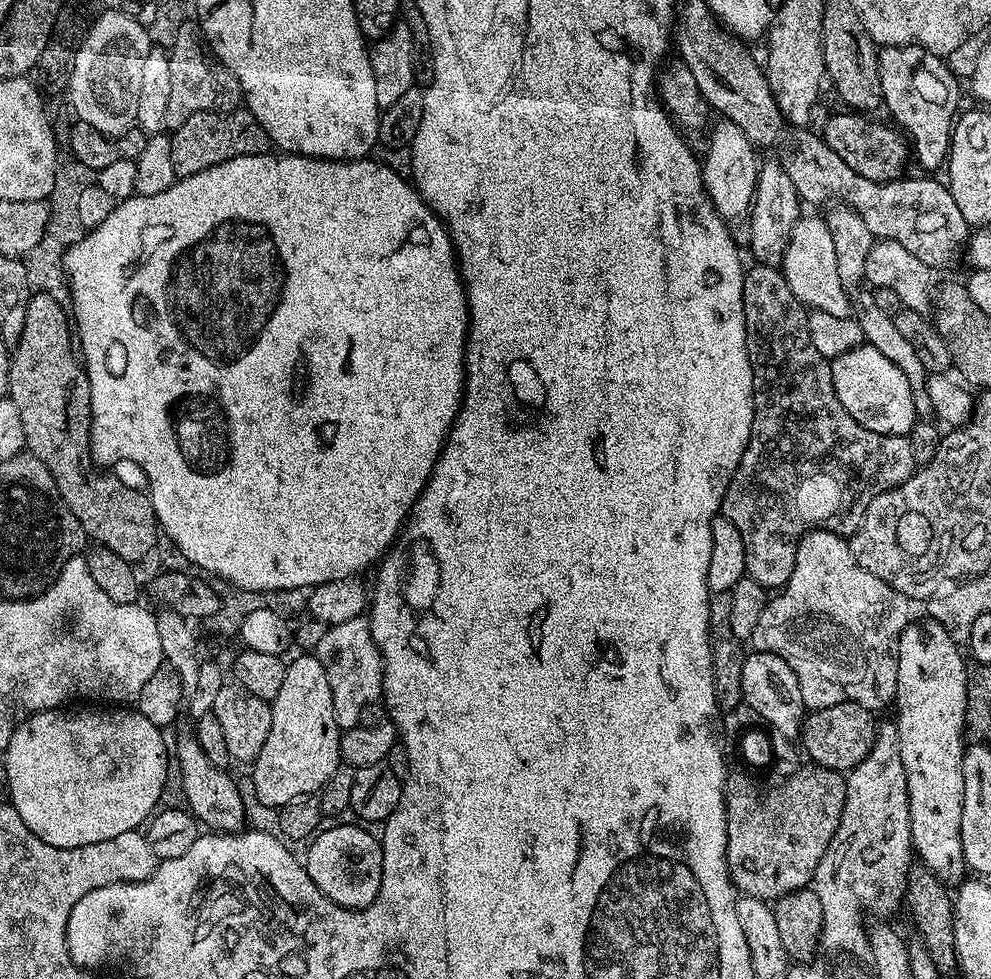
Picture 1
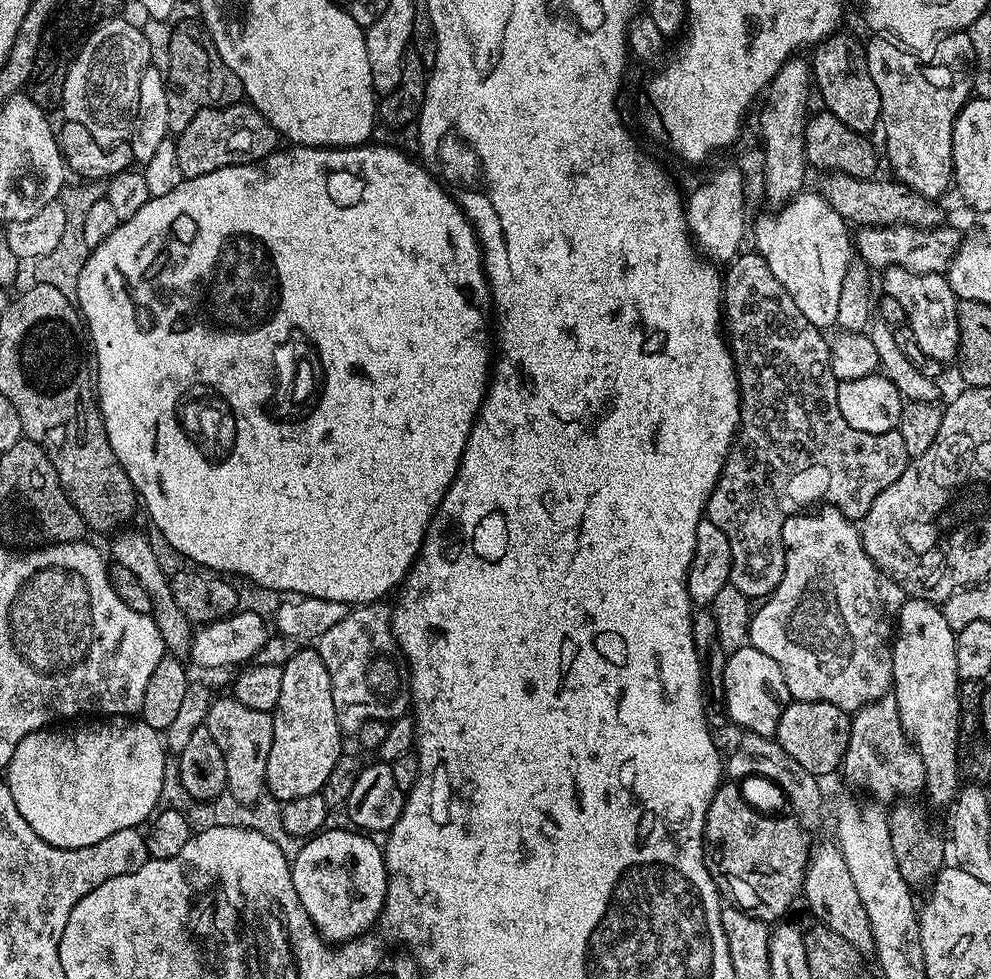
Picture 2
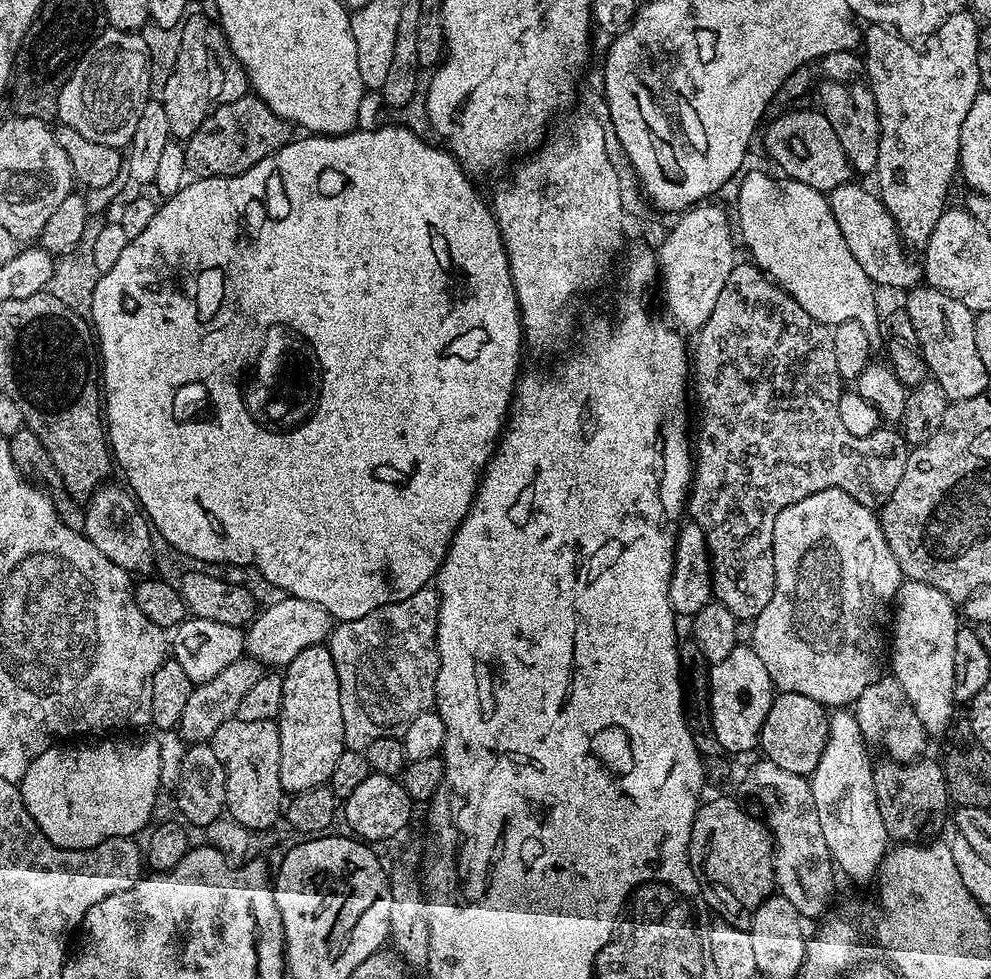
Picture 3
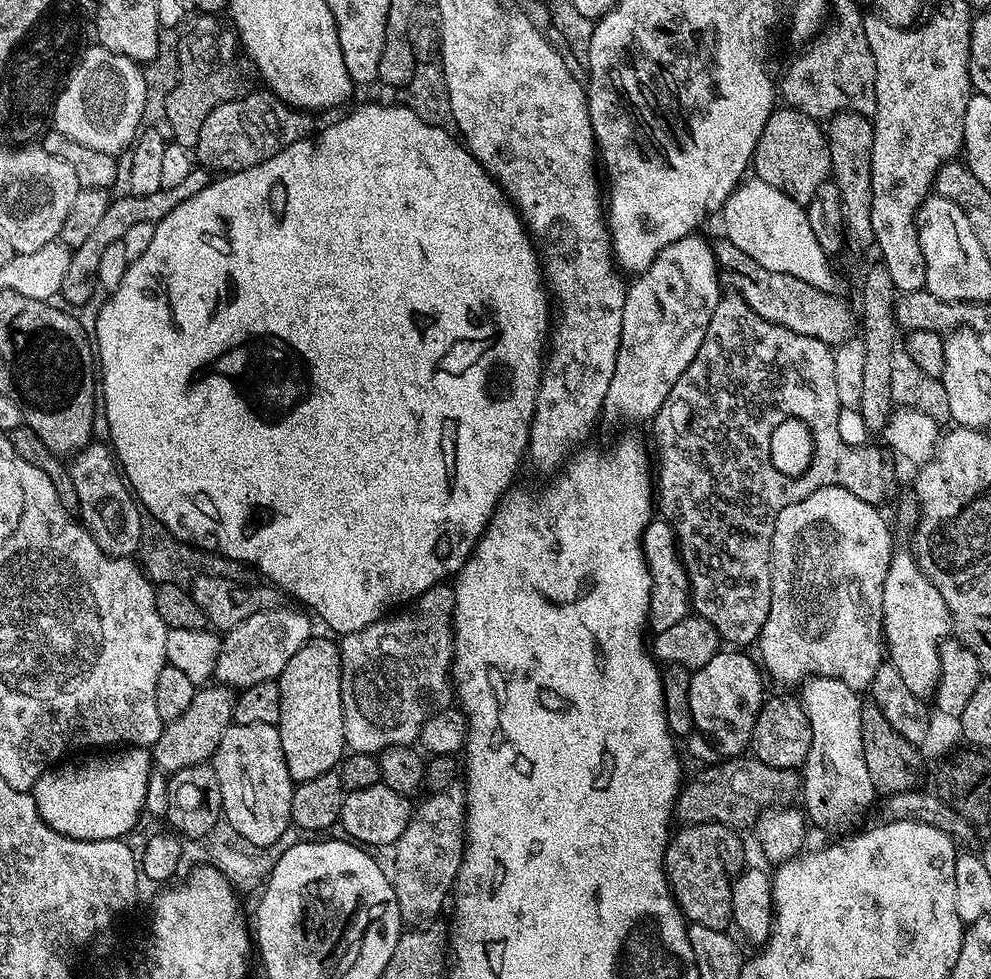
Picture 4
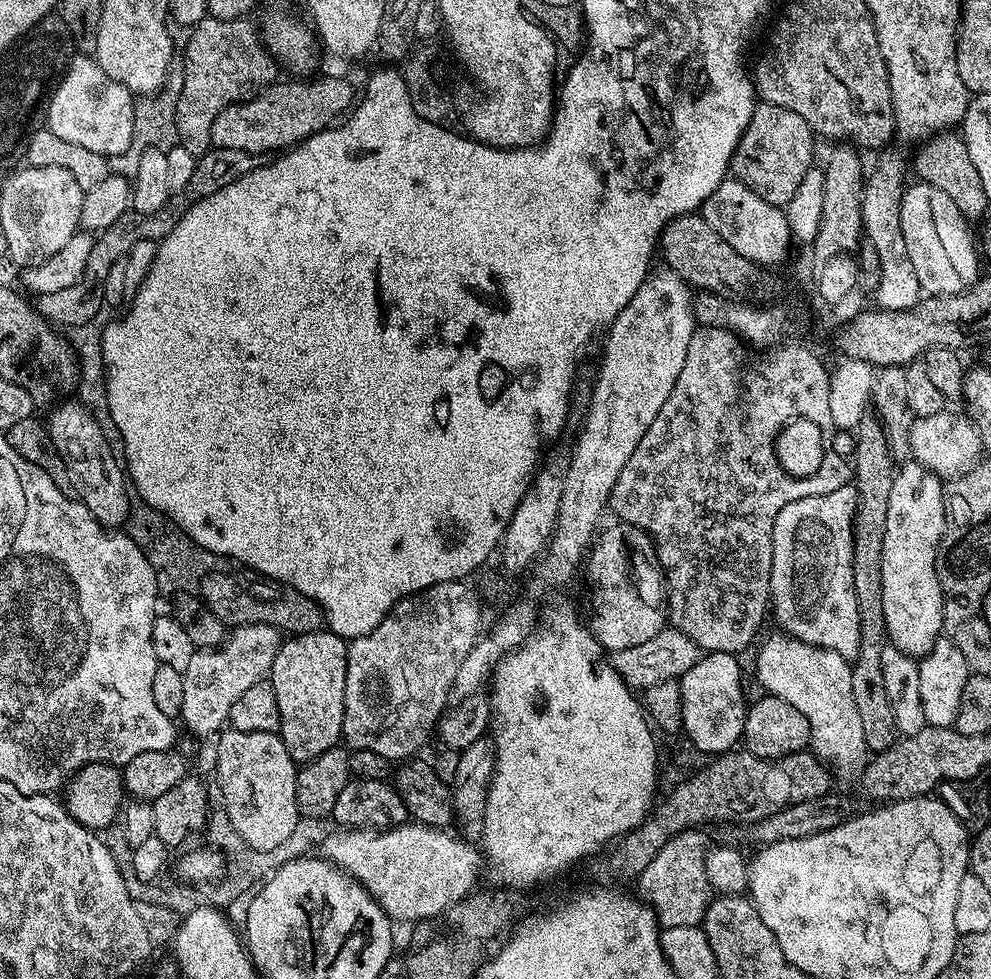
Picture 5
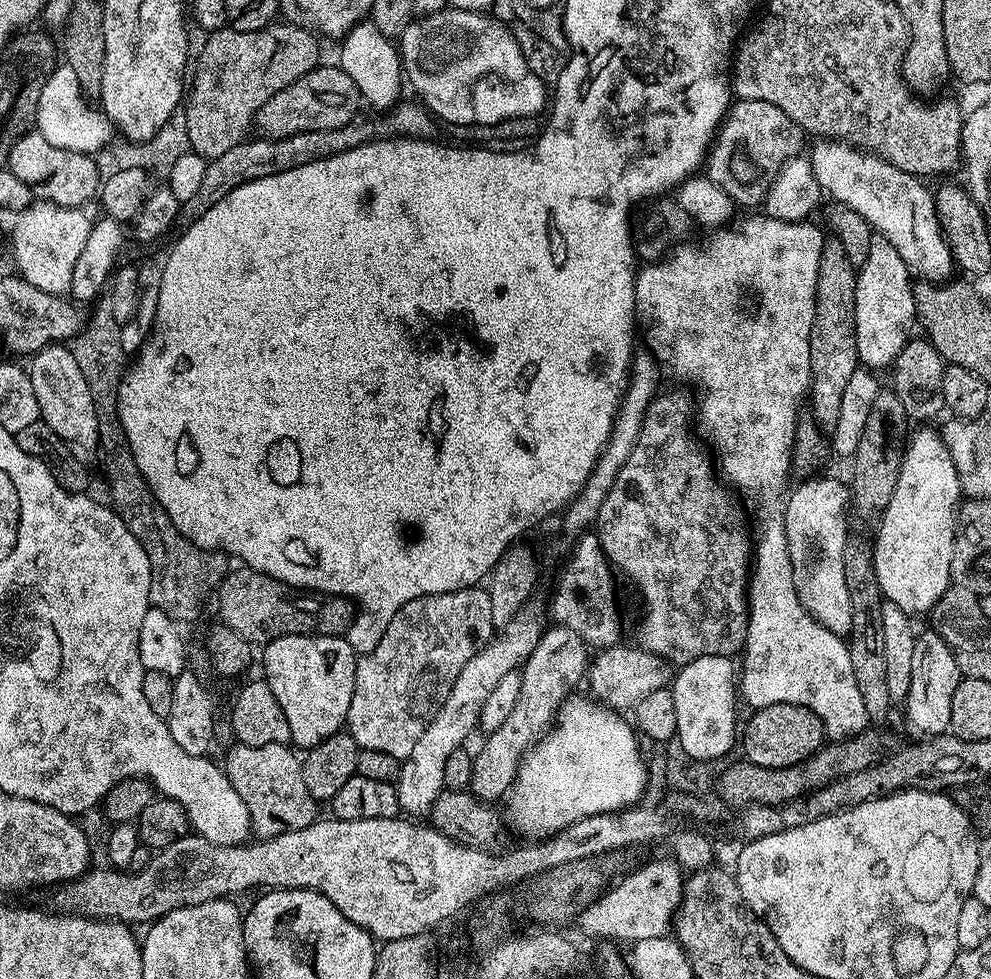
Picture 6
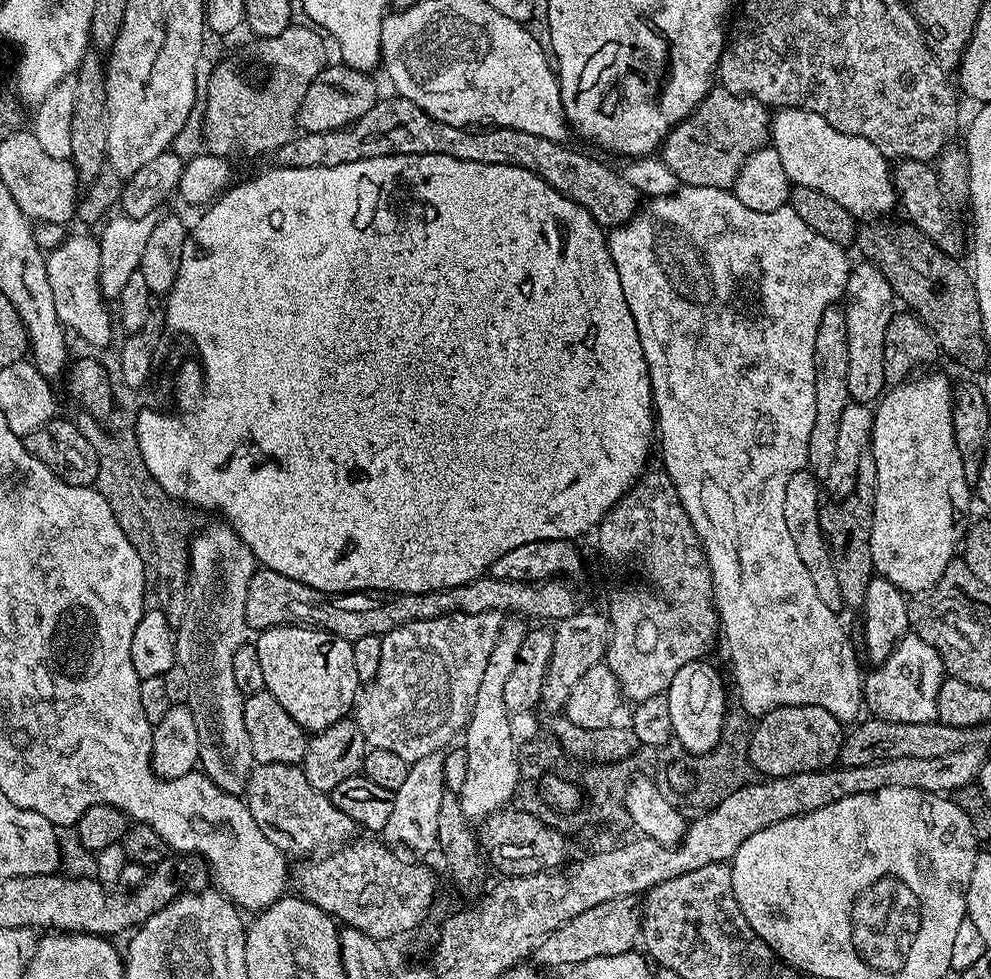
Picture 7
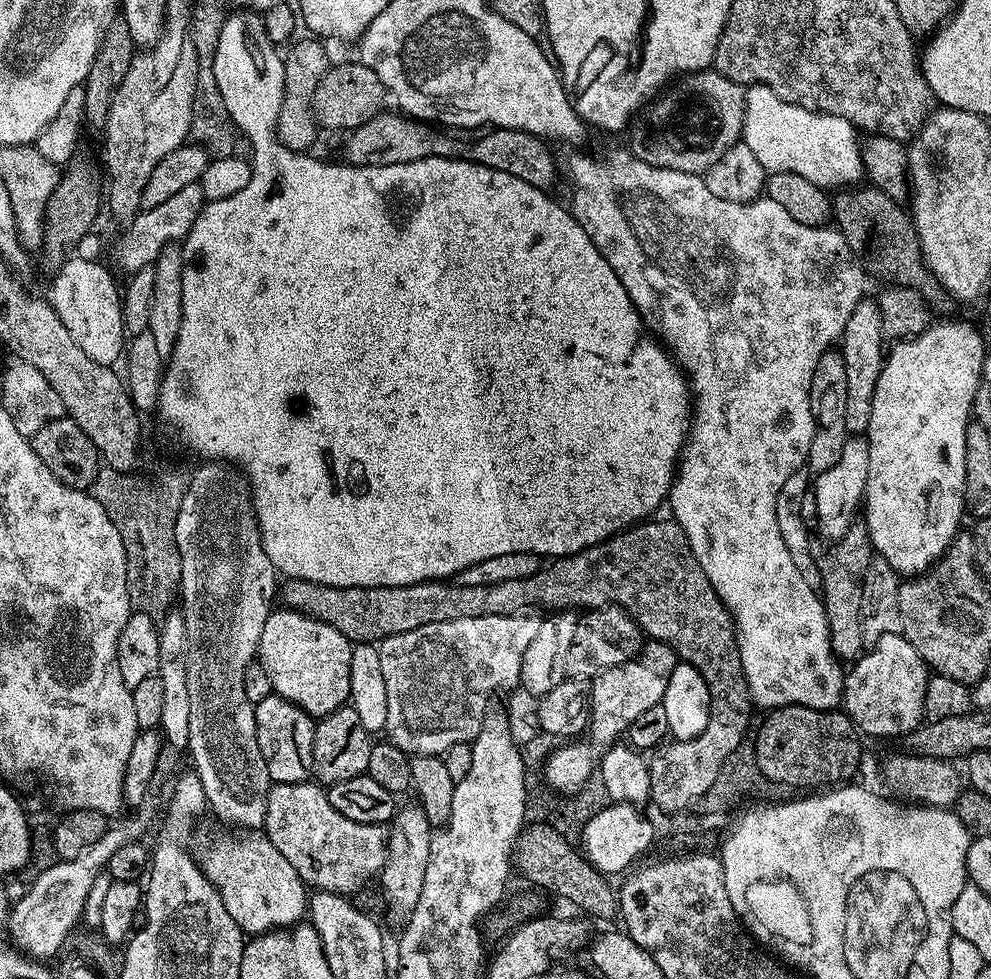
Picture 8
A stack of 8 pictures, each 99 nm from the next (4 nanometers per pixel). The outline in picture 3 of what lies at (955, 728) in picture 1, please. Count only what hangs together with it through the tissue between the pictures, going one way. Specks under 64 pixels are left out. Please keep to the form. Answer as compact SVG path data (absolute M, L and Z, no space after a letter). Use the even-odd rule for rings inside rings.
M905 579L896 592L894 615L890 620L890 660L892 656L891 675L895 676L898 686L906 690L906 698L910 698L910 706L914 706L914 714L922 718L922 726L929 734L936 734L954 720L952 707L954 701L954 638L961 625L956 621L957 605L942 590L934 590L934 586L926 586L926 582Z

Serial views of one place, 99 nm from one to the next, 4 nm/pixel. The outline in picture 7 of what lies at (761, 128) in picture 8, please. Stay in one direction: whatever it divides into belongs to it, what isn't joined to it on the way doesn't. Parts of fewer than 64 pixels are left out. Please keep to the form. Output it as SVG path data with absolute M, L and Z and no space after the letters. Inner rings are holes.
M780 108L777 113L770 120L770 144L793 185L822 190L857 218L884 218L892 207L897 207L893 169L874 142L846 134L804 108Z

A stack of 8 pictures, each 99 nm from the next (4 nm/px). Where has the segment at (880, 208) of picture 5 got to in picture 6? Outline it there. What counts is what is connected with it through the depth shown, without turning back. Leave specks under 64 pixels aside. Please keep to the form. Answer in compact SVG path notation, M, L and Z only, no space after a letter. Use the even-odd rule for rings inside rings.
M873 235L870 242L870 254L866 254L866 260L858 266L856 285L854 286L854 302L852 303L854 306L852 338L856 343L857 361L865 369L877 370L876 368L884 367L887 369L895 364L896 355L908 343L910 339L908 331L911 330L912 324L914 328L916 320L916 303L912 297L913 287L914 280L906 262L902 262L902 254L898 254L898 250L894 250L894 246L884 236Z

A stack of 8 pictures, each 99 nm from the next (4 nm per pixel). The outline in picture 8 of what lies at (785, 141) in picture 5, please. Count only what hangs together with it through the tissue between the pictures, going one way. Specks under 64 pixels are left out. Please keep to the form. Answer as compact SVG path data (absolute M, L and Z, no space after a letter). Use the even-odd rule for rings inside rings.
M715 70L689 72L672 87L647 109L648 120L635 121L630 142L636 149L631 153L650 166L700 176L741 139L746 88Z

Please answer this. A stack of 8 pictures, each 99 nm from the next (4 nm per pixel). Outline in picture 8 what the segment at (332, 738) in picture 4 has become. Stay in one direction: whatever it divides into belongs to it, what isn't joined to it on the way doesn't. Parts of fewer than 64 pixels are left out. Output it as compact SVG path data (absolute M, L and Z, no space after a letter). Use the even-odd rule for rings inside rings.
M290 608L269 611L262 638L258 663L266 670L277 696L294 702L307 716L319 718L345 707L350 700L350 654L354 644L334 626L318 622Z

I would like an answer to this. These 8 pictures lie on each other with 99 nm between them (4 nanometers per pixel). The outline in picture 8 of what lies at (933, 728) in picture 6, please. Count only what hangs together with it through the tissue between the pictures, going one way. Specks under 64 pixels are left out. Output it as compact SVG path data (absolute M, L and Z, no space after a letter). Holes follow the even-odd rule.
M900 632L879 636L851 668L844 678L842 708L865 737L905 737L920 727L925 719L924 699L930 669L905 636Z

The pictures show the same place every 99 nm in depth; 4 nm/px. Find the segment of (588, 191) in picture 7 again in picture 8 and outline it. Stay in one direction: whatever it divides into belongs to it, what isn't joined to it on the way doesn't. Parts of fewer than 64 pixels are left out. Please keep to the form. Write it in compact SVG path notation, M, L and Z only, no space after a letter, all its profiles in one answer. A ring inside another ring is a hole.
M396 110L388 111L381 111L380 115L370 118L367 122L351 129L345 135L348 137L344 140L343 159L347 163L357 164L360 160L384 160L385 162L392 160L395 164L401 164L402 162L425 160L431 156L446 158L447 160L472 160L478 165L486 166L487 169L498 170L500 173L508 173L512 177L520 178L535 188L547 192L552 190L551 186L556 178L556 164L552 158L551 150L547 148L549 145L539 136L532 136L528 132L514 130L513 128L492 128L480 134L485 134L485 136L480 136L477 140L472 140L467 144L460 137L463 135L453 134L448 130L441 130L439 127L422 120L414 120L411 116L403 115Z

